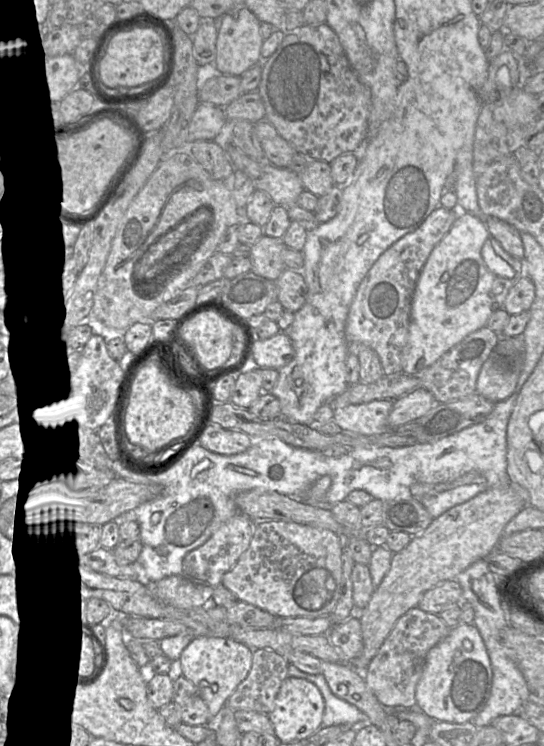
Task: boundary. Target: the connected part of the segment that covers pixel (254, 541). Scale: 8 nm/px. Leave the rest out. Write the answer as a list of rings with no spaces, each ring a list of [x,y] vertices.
[[[255,521],[255,530],[248,549],[242,554],[235,566],[222,578],[221,584],[230,590],[238,601],[254,605],[276,617],[307,617],[317,618],[328,616],[334,610],[343,593],[343,539],[336,533],[309,525],[284,521]]]

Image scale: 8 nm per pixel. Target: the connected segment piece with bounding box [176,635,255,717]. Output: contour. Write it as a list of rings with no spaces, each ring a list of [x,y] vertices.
[[[195,636],[176,662],[176,671],[197,687],[211,717],[214,717],[247,677],[252,665],[253,650],[228,637]]]

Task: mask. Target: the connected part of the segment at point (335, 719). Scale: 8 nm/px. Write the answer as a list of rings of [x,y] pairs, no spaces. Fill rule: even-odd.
[[[294,665],[288,667],[288,677],[305,679],[313,683],[321,692],[324,699],[324,712],[320,729],[336,725],[353,725],[357,728],[367,723],[366,717],[354,705],[336,697],[330,690],[322,674],[307,674]]]

